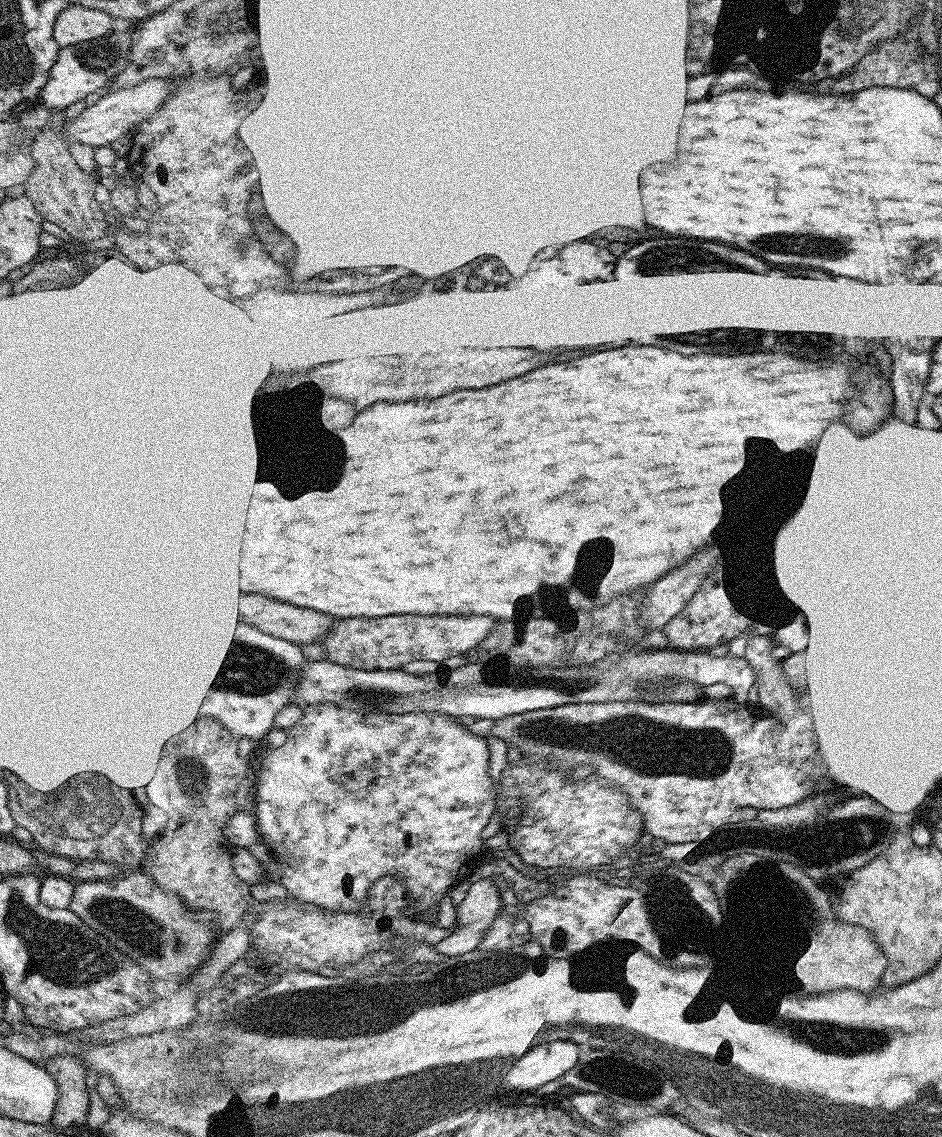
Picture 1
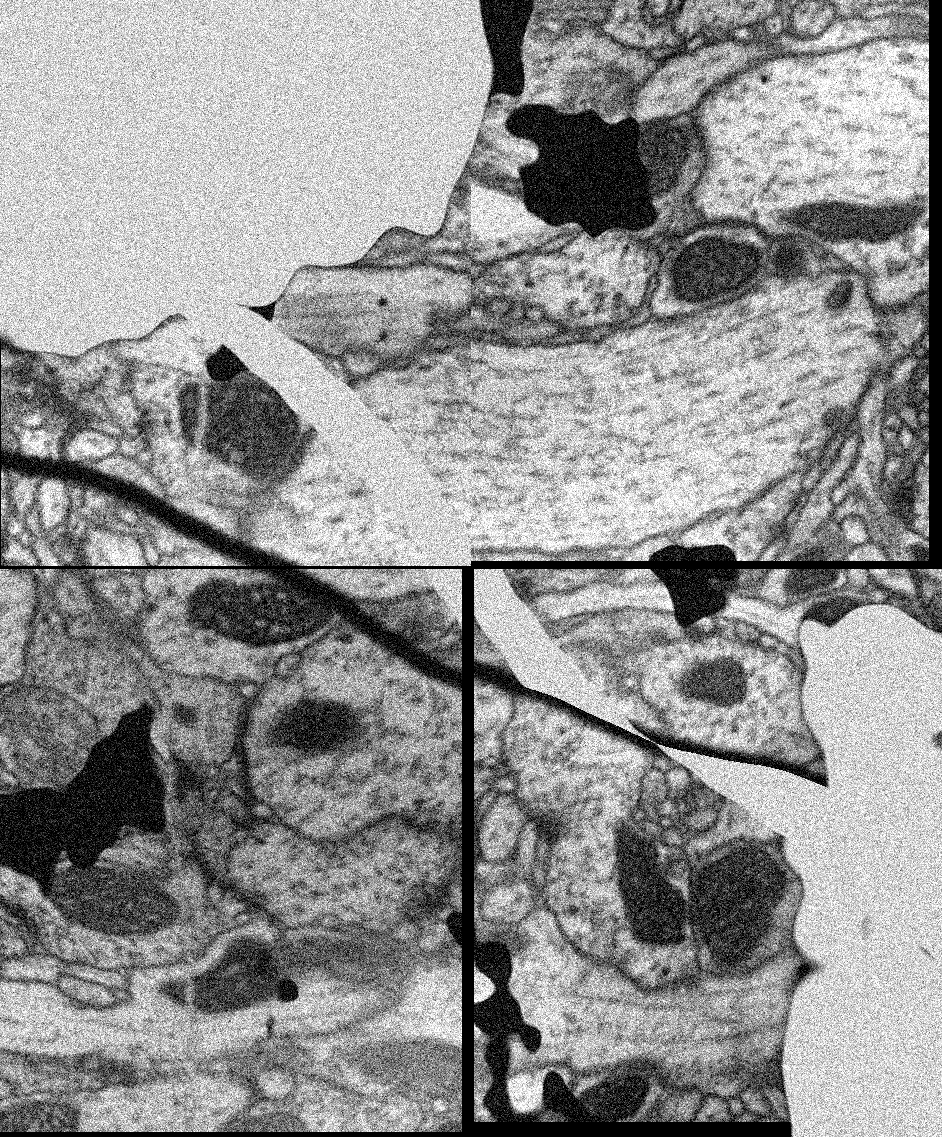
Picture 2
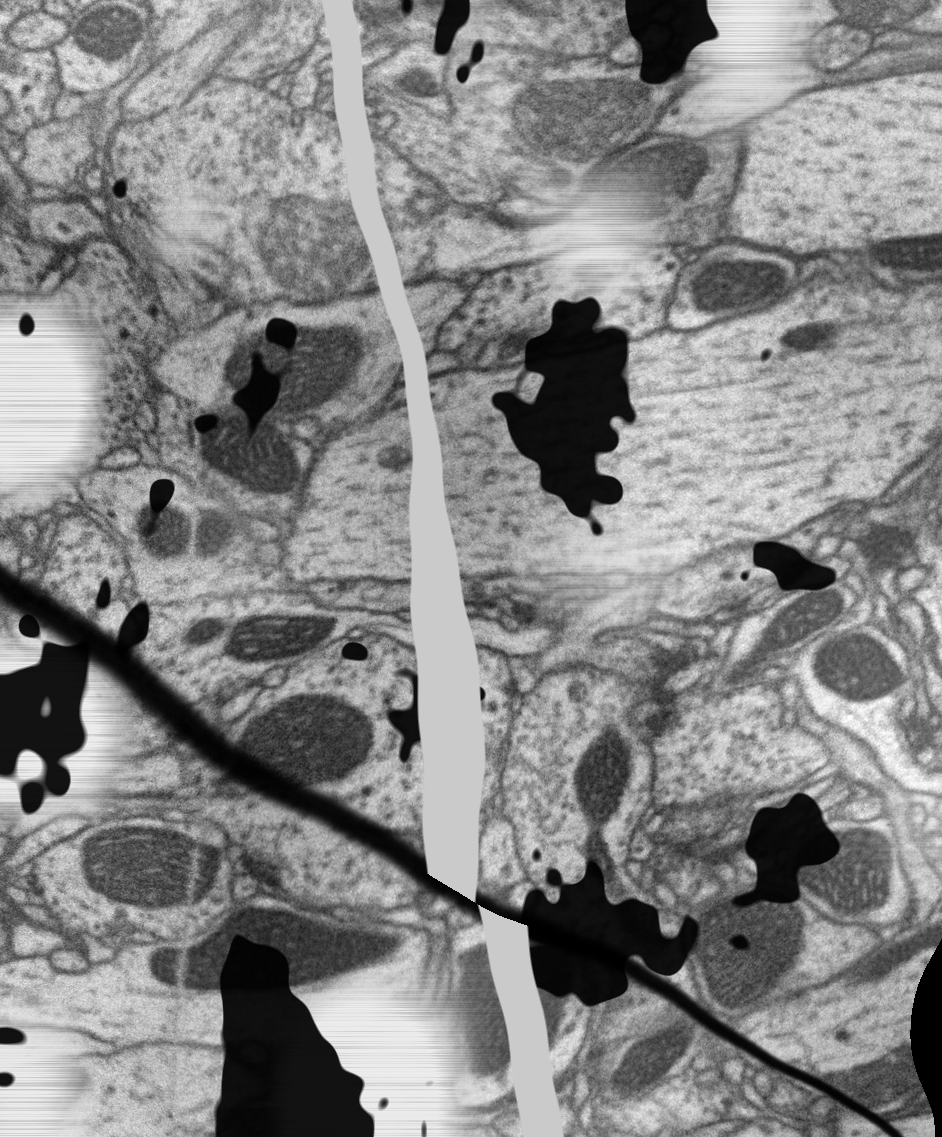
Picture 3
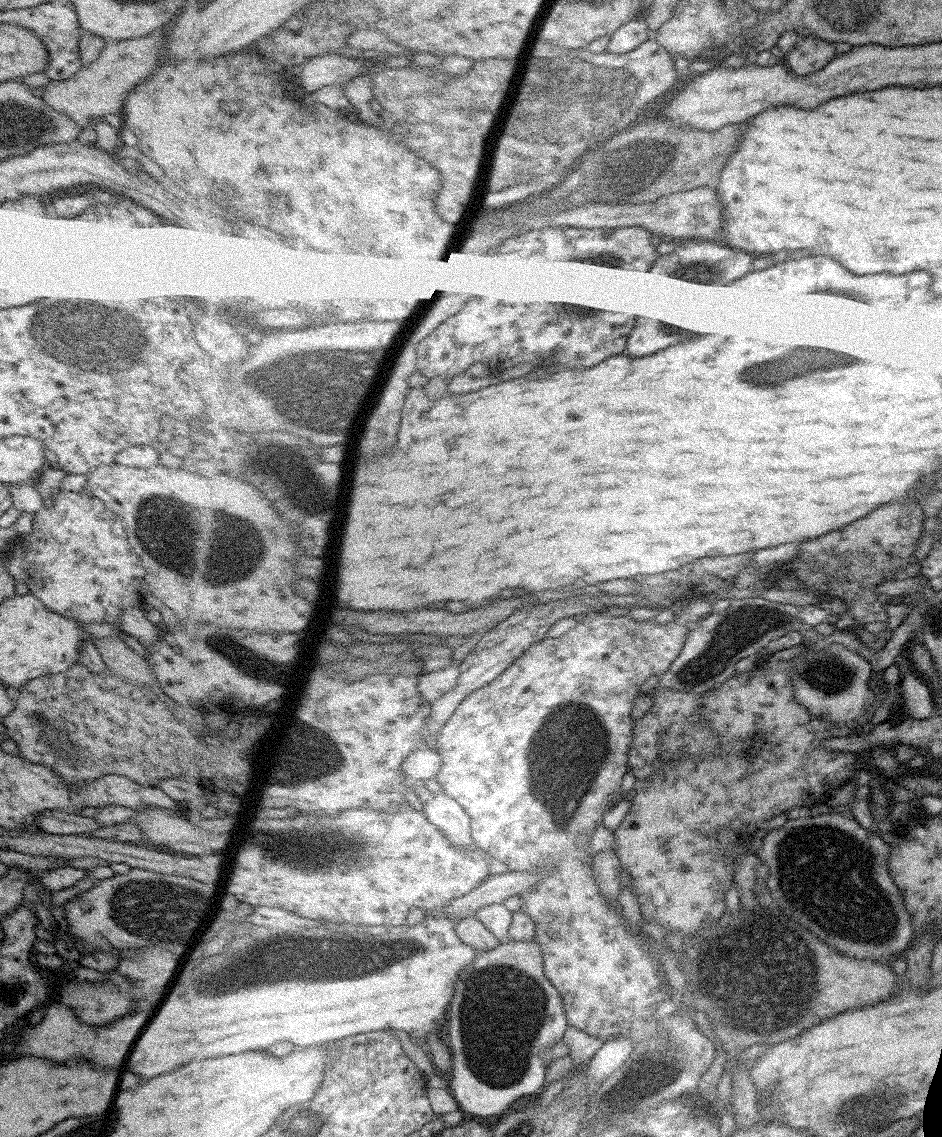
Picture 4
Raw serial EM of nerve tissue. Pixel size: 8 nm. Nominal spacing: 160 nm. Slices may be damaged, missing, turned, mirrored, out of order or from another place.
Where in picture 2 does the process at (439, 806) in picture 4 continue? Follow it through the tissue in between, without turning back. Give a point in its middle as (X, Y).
(501, 830)

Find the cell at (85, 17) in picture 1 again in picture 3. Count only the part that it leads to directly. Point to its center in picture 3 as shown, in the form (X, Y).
(38, 30)

